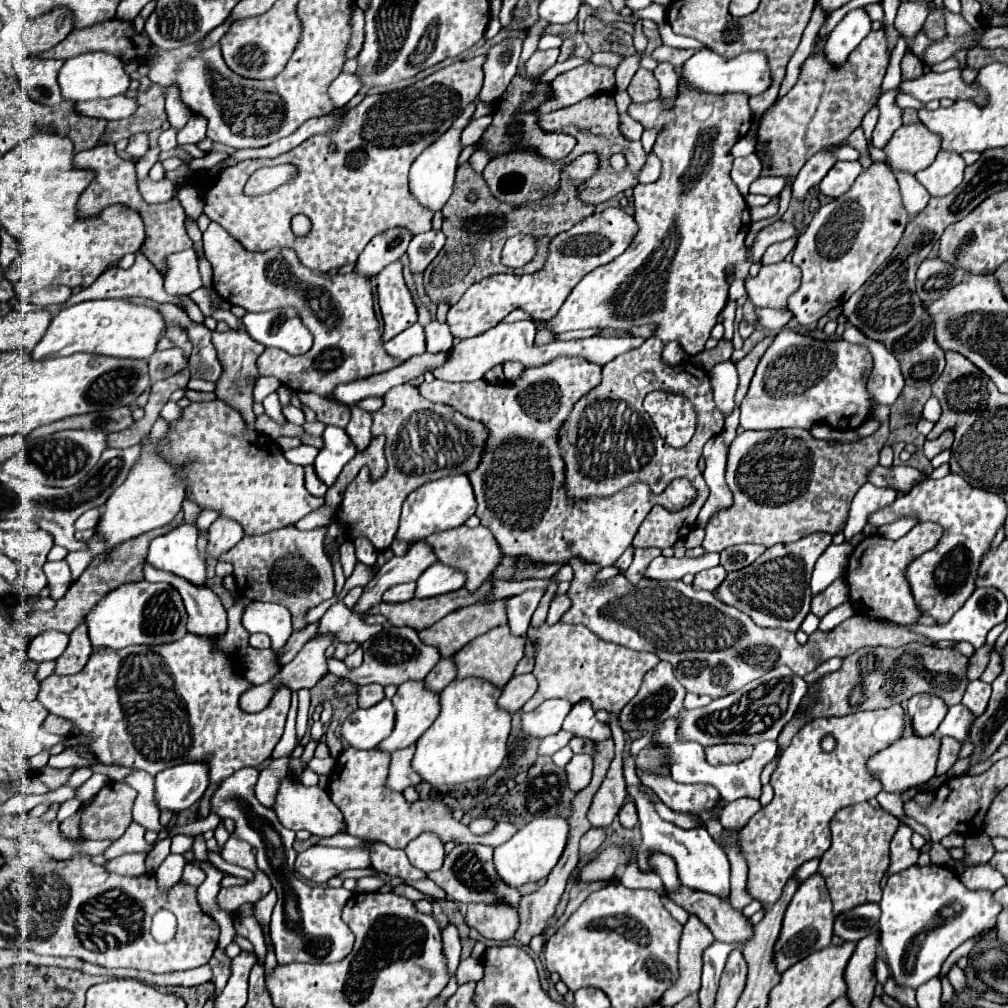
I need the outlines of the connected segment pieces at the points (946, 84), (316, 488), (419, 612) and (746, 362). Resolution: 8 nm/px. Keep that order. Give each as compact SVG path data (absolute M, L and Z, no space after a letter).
M958 69L944 71L944 73L928 71L916 79L902 79L898 85L898 91L916 97L922 103L928 103L932 99L942 99L942 97L948 97L952 101L974 99L980 105L986 103L986 93L978 91L972 83L968 85L962 83Z
M306 465L304 471L306 471L306 489L308 489L312 495L316 495L316 497L324 497L324 493L326 493L328 487L318 479L314 467L312 467L312 465Z
M492 581L482 583L474 593L462 587L460 591L452 591L448 595L436 595L430 599L410 599L404 603L378 603L368 613L382 613L390 625L396 627L408 625L414 627L416 631L422 631L432 623L440 621L444 615L452 613L454 609L482 601L490 591L492 591Z
M772 337L762 339L744 359L736 361L736 369L738 369L738 377L740 377L740 383L738 383L738 389L736 389L736 395L734 395L734 403L736 403L736 405L740 405L742 399L746 397L750 379L752 379L752 375L754 375L754 371L756 371L756 365L758 365L760 357L764 355L764 351L768 349L770 343L772 343Z

